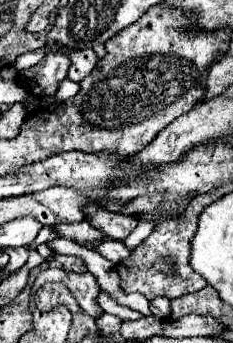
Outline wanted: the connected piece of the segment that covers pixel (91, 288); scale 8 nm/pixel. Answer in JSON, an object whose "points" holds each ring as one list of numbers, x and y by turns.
{"points":[[44,269,42,273,38,273,36,281,30,293,30,303,35,305,35,295,37,291,46,285,46,283,64,283,66,289,74,295,74,299,80,303,80,307,92,315,94,319,98,319,102,315,102,309,96,303,100,285,96,281,96,277,92,273,72,273,72,271,62,271,62,269]]}

